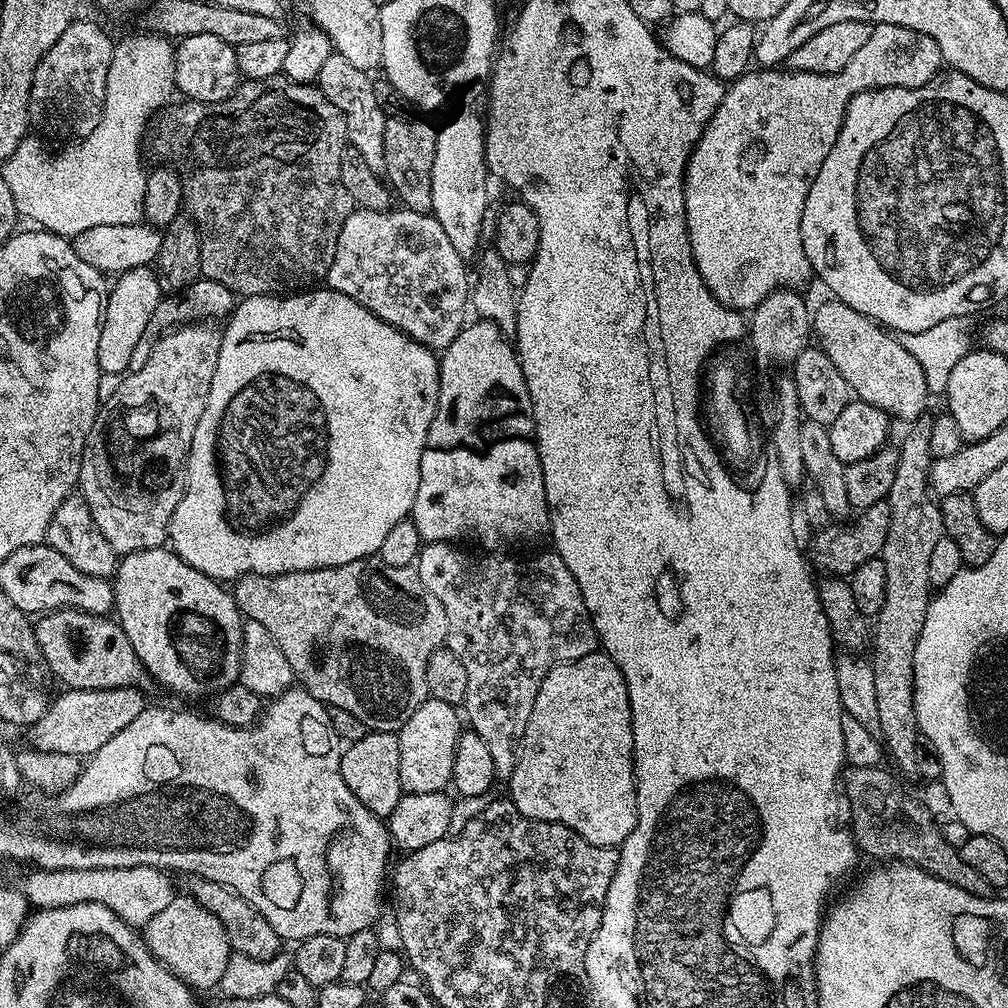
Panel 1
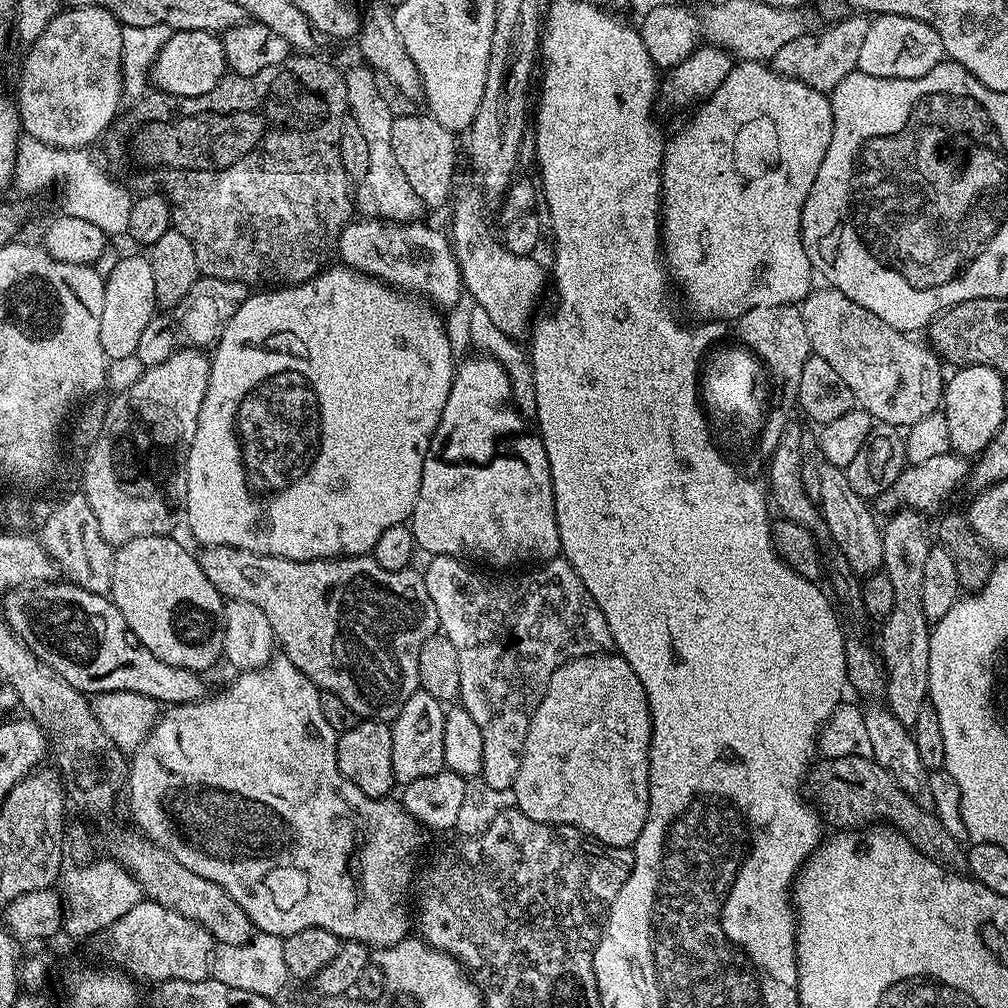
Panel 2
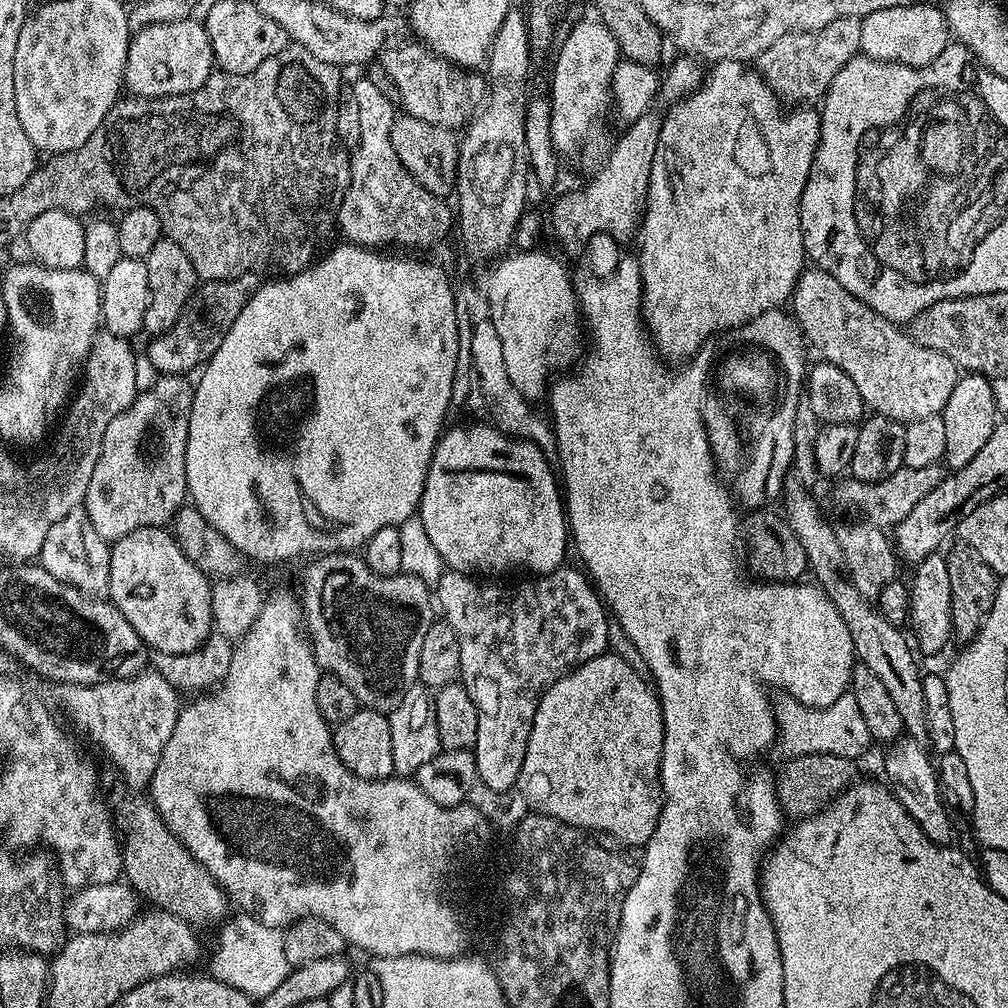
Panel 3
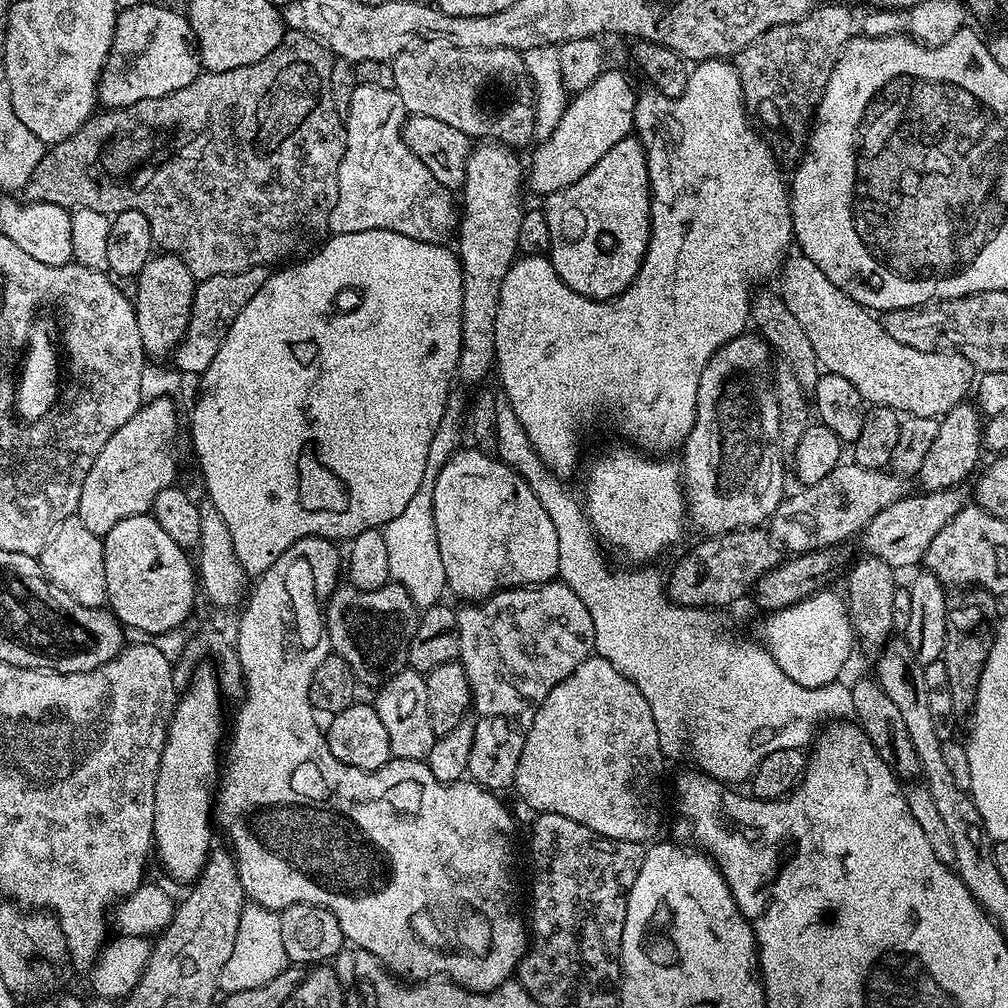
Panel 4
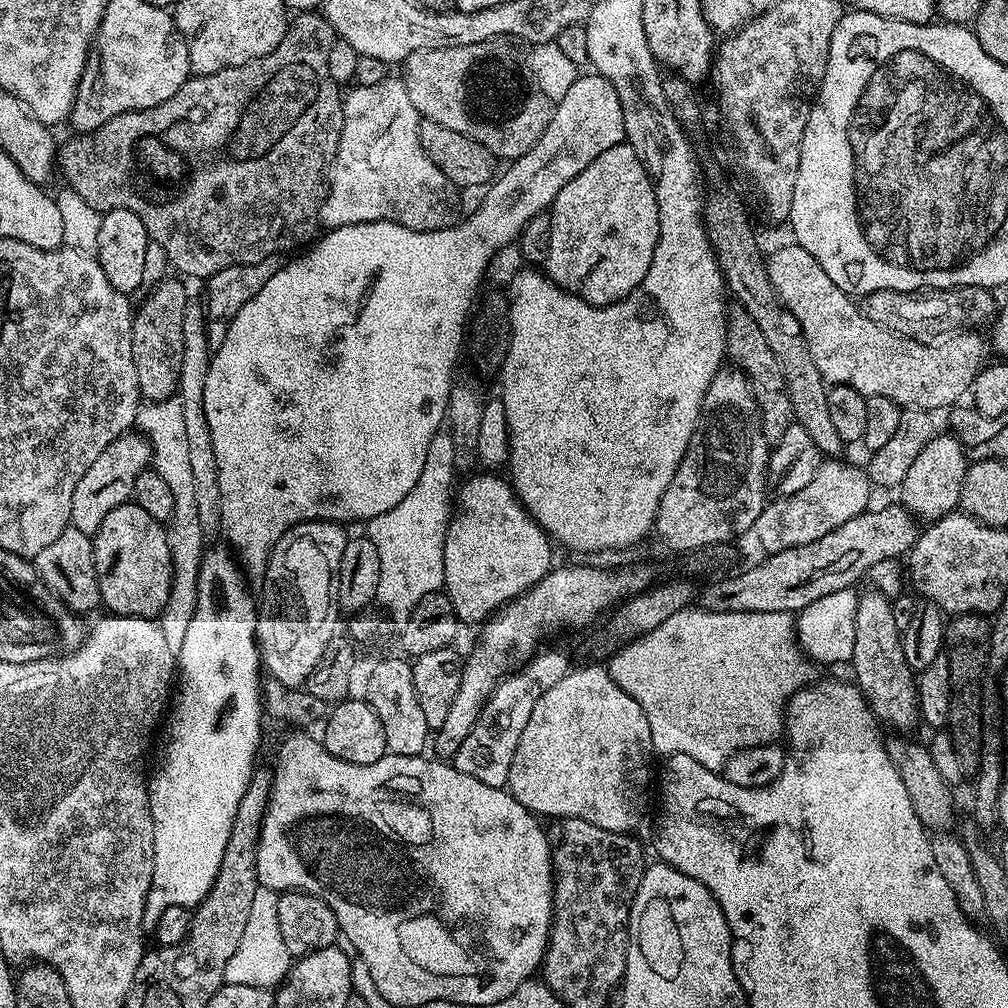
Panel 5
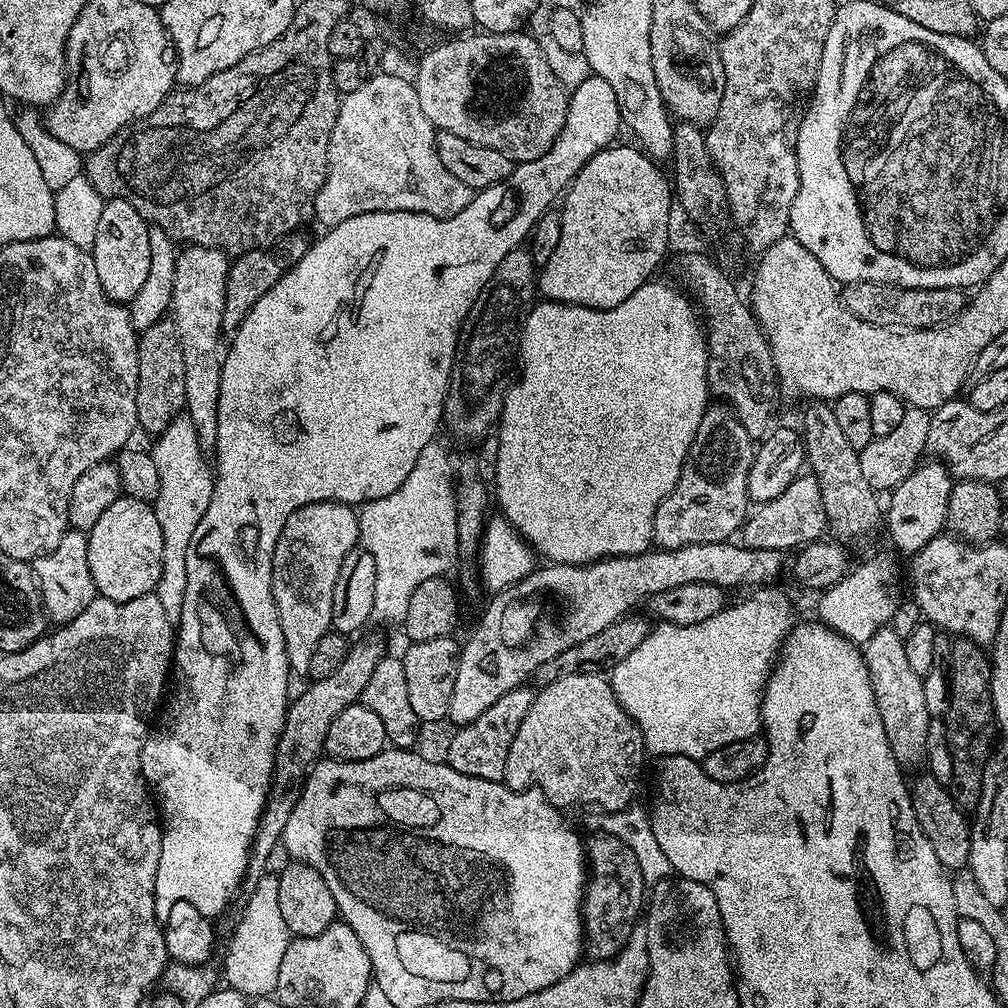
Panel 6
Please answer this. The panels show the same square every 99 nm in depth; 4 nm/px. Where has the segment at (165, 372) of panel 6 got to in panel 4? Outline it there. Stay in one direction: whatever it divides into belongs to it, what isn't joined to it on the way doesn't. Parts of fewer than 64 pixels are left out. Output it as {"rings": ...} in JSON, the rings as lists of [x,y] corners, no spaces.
{"rings":[[[171,254],[153,255],[134,277],[138,334],[142,334],[145,357],[171,357],[175,353],[180,341],[184,339],[186,326],[190,322],[197,283],[196,277],[190,274],[186,262]]]}

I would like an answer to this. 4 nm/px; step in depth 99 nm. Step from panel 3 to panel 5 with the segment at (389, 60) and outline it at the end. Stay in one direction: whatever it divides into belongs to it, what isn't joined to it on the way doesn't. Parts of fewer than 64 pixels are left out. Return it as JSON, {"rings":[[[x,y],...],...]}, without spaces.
{"rings":[[[501,38],[498,40],[491,40],[490,42],[474,42],[474,46],[450,46],[449,48],[418,50],[414,54],[410,54],[408,59],[403,61],[402,64],[402,68],[404,68],[402,79],[406,86],[406,94],[410,94],[410,102],[414,102],[414,106],[420,111],[423,119],[438,122],[450,130],[458,130],[458,134],[466,134],[466,138],[474,138],[474,142],[482,142],[482,146],[486,146],[486,150],[490,150],[492,155],[499,158],[501,161],[514,161],[522,154],[529,152],[538,141],[542,140],[542,130],[546,130],[546,126],[552,117],[552,110],[554,107],[554,101],[550,98],[546,98],[546,94],[539,90],[532,90],[532,93],[528,96],[528,84],[530,88],[529,61],[526,59],[525,53],[520,53],[515,47],[519,48],[511,39]]]}

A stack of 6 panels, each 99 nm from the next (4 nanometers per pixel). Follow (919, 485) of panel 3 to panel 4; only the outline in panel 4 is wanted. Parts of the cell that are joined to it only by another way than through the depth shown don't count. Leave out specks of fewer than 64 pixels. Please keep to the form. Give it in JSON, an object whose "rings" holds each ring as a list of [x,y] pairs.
{"rings":[[[842,462],[834,470],[830,470],[830,474],[826,474],[826,478],[822,478],[822,482],[810,484],[801,487],[801,492],[785,495],[780,501],[778,510],[774,510],[771,520],[767,521],[767,531],[772,533],[772,539],[780,545],[781,549],[787,550],[789,553],[799,554],[801,552],[815,552],[822,548],[831,548],[842,544],[842,540],[848,539],[850,536],[863,533],[864,527],[870,522],[870,518],[874,518],[874,514],[878,514],[880,510],[886,510],[886,506],[890,506],[894,502],[898,502],[906,495],[905,477],[897,476],[891,470],[882,468],[867,468],[866,466],[858,466],[854,462]]]}

